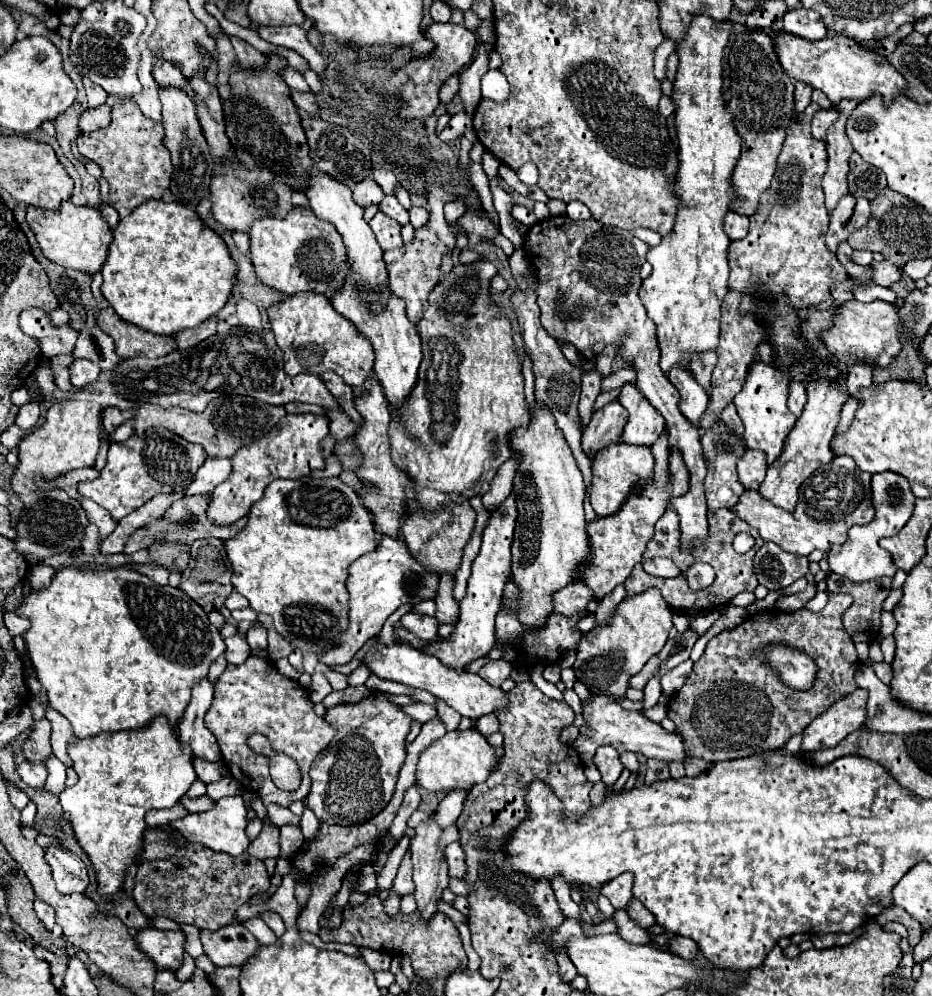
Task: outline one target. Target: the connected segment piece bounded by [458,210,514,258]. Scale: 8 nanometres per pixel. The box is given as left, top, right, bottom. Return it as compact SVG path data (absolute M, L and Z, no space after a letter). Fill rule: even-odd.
M470 210L462 218L458 218L458 226L468 234L468 240L472 246L476 246L484 238L488 238L488 240L494 240L496 246L500 246L508 258L514 254L512 242L506 240L500 232L496 232L496 228L488 222L488 218L478 218L476 210Z

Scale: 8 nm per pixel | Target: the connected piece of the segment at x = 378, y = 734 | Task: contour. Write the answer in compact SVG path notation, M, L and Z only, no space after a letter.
M372 692L356 704L328 708L326 720L338 728L332 744L310 766L312 790L306 798L308 808L324 824L362 824L374 818L390 802L398 772L406 758L406 734L412 718L392 704L384 692Z

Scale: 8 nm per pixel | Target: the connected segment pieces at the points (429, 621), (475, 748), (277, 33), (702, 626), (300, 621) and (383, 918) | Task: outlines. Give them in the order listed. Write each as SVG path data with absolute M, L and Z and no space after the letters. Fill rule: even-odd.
M408 612L406 616L402 616L402 624L416 634L418 638L424 640L434 640L436 638L436 618L432 616L424 616L424 614L416 614L416 612Z
M478 730L464 732L446 732L442 738L424 748L418 756L416 766L416 784L430 792L448 792L454 788L472 788L478 782L484 782L488 774L494 770L498 758L494 748L486 742L486 738Z
M258 26L256 28L258 36L266 42L272 42L272 44L278 44L278 46L284 46L284 48L292 48L296 50L300 56L304 56L310 64L310 68L322 76L326 72L326 60L320 56L320 52L308 42L306 38L306 30L302 26L270 26L270 28L264 28L264 26Z
M706 612L706 614L700 614L698 618L694 618L690 624L692 624L692 630L698 632L698 636L702 636L712 624L714 620L718 618L718 612Z
M300 478L300 480L274 480L274 482L270 482L268 488L264 490L262 500L258 500L252 506L252 510L248 514L248 524L236 536L232 536L232 538L228 538L224 542L228 560L230 560L230 566L232 566L232 586L244 598L250 600L252 610L262 612L262 614L270 614L274 618L274 626L280 632L280 636L292 640L292 644L302 650L302 654L304 654L304 672L306 674L314 672L314 668L318 664L318 654L334 648L332 634L340 634L340 632L346 630L346 626L348 626L348 590L346 590L344 584L346 584L346 578L348 578L348 566L356 558L360 558L362 554L376 550L376 538L378 538L378 534L374 534L374 526L372 526L372 518L368 516L368 510L364 510L364 506L362 506L360 498L356 496L356 492L352 492L350 486L344 486L344 482L340 482L340 478L326 478L326 480Z
M370 896L358 908L346 906L344 914L342 914L342 926L336 930L322 928L320 938L324 942L366 946L372 950L382 950L382 952L392 952L392 954L406 952L412 960L414 972L424 978L446 978L448 974L452 974L452 970L466 970L466 964L468 964L458 930L446 914L434 914L430 922L422 922L418 912L414 912L410 916L398 914L398 916L390 918L384 912L384 904L380 902L378 896Z

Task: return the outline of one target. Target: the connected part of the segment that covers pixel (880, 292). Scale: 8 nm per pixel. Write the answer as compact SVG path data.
M866 284L866 286L856 288L854 298L864 300L864 302L870 302L870 300L876 300L876 298L882 298L882 300L892 302L892 304L898 302L898 296L890 288L884 288L884 286L878 286L878 284Z

